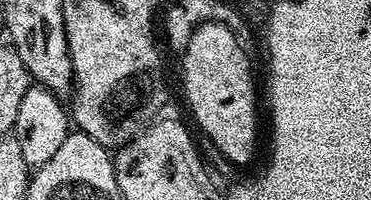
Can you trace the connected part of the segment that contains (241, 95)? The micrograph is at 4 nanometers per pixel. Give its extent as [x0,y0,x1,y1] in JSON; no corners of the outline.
[180,22,257,164]

